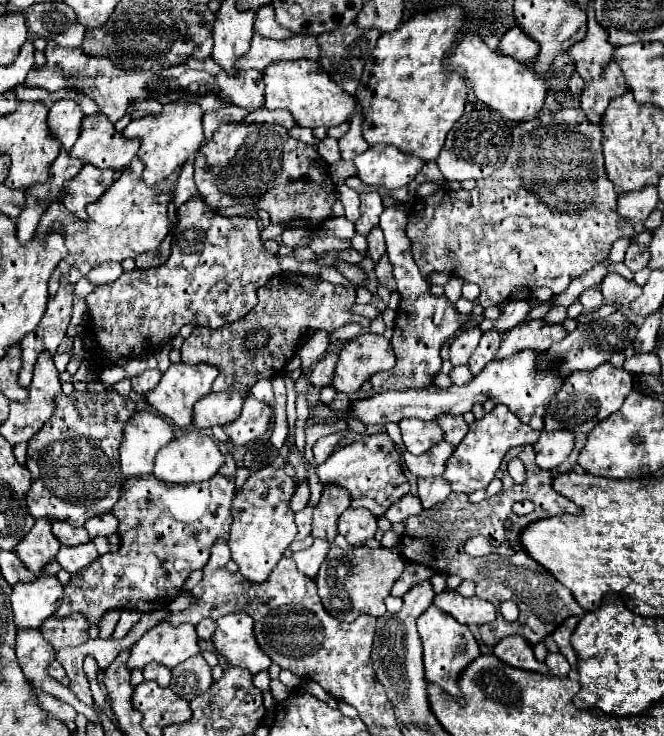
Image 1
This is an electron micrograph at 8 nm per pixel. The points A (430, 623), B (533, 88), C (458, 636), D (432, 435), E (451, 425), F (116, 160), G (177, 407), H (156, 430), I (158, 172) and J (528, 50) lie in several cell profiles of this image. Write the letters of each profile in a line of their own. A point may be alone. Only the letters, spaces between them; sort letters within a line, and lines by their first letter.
A C
B
D
E
F
G
H
I
J

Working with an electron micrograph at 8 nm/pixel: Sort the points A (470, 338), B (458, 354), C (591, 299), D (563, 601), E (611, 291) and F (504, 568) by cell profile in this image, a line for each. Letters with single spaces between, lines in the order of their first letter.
A B
C
D F
E

